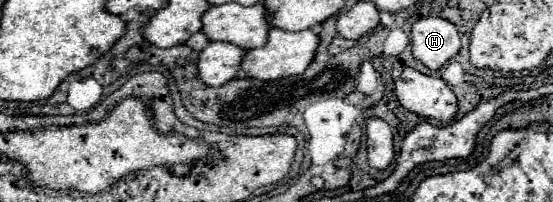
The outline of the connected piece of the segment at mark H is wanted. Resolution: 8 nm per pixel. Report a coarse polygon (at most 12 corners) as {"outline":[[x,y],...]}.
{"outline":[[442,17],[412,25],[412,55],[440,69],[460,51],[458,29]]}

